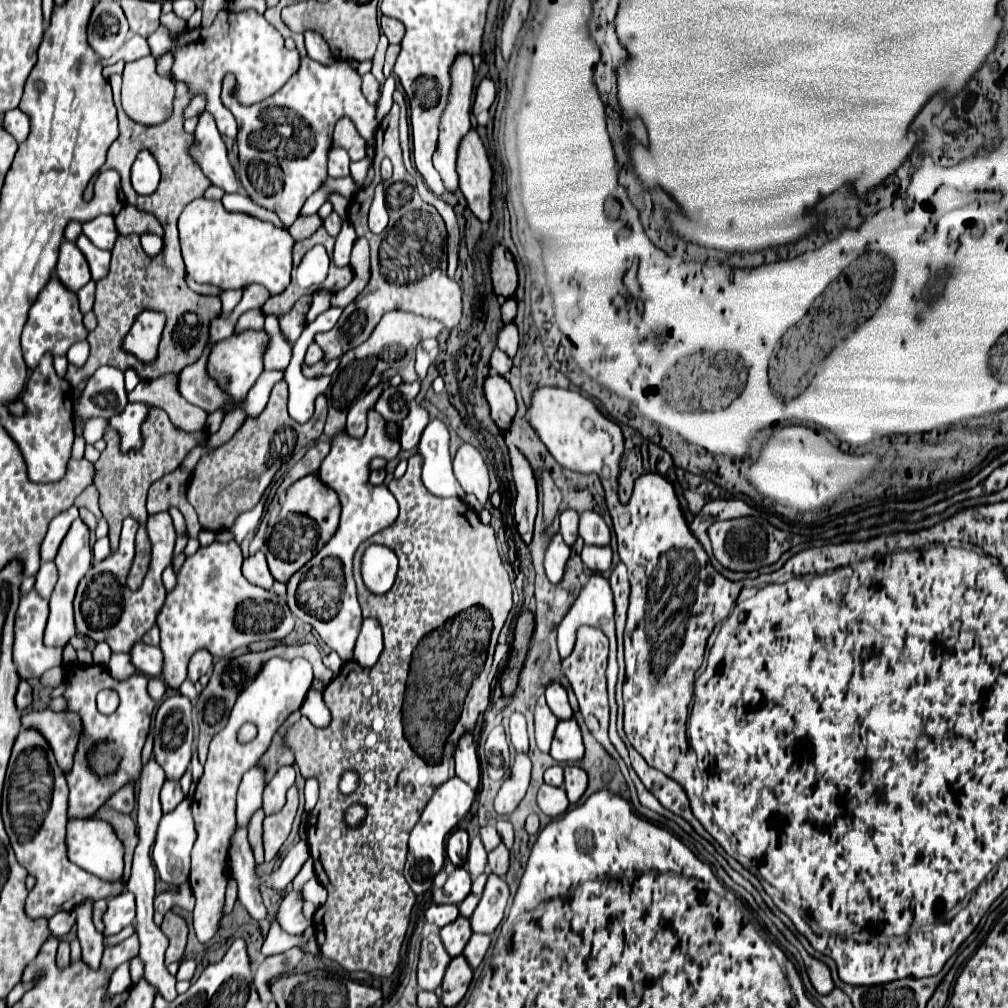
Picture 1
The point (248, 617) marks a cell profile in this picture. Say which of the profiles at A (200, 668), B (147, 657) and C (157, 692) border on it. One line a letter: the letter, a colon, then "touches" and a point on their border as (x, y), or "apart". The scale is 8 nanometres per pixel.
A: touches (194, 653)
B: touches (163, 660)
C: touches (164, 681)

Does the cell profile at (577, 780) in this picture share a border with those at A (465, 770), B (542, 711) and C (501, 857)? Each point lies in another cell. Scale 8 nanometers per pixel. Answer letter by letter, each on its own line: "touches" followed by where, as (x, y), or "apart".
A: apart
B: apart
C: apart

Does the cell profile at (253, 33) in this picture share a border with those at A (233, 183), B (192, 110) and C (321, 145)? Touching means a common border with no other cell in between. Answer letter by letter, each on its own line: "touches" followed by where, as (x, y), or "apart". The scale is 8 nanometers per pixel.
A: touches (215, 122)
B: touches (205, 97)
C: touches (227, 107)

